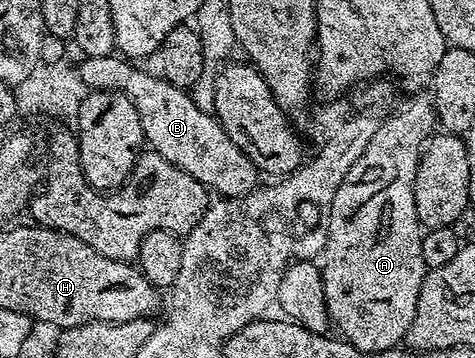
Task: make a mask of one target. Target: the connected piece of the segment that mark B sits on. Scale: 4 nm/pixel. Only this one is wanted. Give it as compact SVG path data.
M112 54L86 56L77 67L82 84L92 90L123 91L135 105L143 125L146 144L167 161L179 165L208 190L224 198L245 195L259 183L259 172L253 162L227 136L222 125L210 112L199 109L190 92L171 85L166 79L133 67L126 58Z

